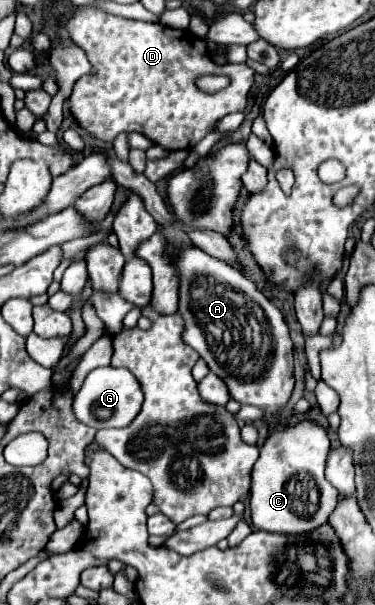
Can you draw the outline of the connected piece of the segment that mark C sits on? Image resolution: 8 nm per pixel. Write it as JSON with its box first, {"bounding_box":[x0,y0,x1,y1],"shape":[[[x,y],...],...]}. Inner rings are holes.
{"bounding_box":[251,422,339,534],"shape":[[[299,422],[281,432],[273,432],[261,448],[251,474],[251,520],[257,530],[275,534],[307,534],[327,524],[339,494],[325,480],[329,436],[315,422]]]}

